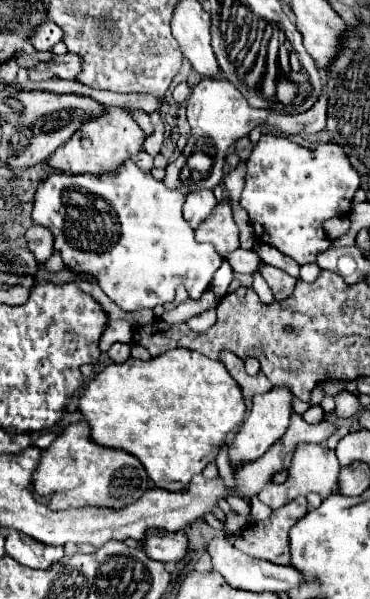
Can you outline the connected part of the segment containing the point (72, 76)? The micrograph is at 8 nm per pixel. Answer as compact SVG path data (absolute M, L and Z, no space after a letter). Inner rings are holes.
M57 55L51 63L49 69L45 73L37 73L37 71L29 71L29 79L31 81L43 81L49 79L53 75L57 75L59 79L67 79L67 81L77 81L77 75L81 73L81 59L77 59L77 55Z

